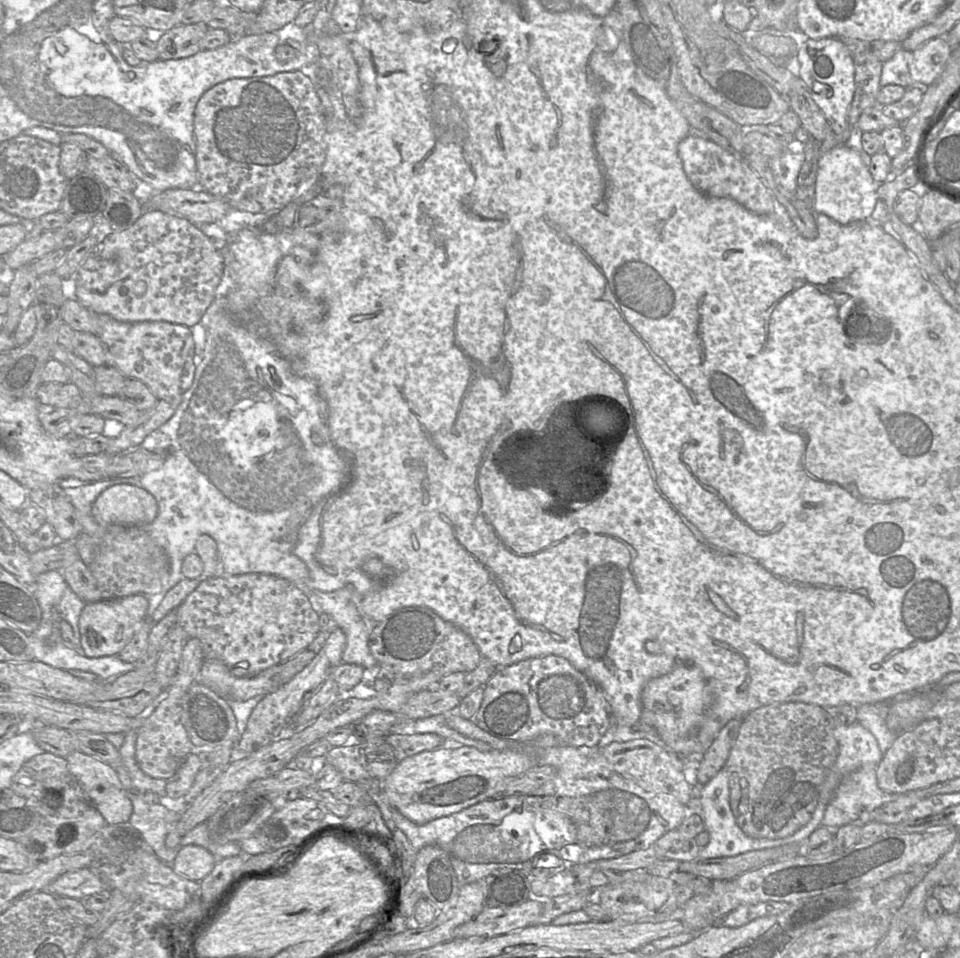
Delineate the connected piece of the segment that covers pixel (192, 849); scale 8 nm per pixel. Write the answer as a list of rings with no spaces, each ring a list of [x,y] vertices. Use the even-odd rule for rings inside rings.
[[[194,844],[182,847],[172,863],[174,871],[192,881],[202,881],[214,868],[215,856],[206,848]]]

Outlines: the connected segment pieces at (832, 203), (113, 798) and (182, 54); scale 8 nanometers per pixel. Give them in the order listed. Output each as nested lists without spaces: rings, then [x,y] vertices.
[[[854,132],[850,140],[833,147],[819,158],[813,211],[824,214],[840,224],[870,219],[871,216],[872,220],[888,226],[888,211],[885,204],[878,199],[877,185],[869,171],[869,155],[861,147],[860,135]]]
[[[77,750],[71,752],[65,759],[67,759],[70,772],[101,813],[106,823],[111,826],[128,825],[132,814],[130,794],[122,786],[114,766]]]
[[[206,23],[178,25],[163,32],[156,42],[160,60],[182,59],[201,51],[201,40],[208,30]]]

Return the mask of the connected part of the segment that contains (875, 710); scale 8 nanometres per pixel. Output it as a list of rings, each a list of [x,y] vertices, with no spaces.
[[[880,701],[863,704],[857,708],[856,721],[874,735],[883,754],[898,736],[898,733],[891,731],[886,724],[890,705],[891,701]]]

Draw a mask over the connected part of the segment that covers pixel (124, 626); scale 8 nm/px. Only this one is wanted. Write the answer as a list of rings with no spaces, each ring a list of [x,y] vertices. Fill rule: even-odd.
[[[143,594],[86,603],[79,618],[80,643],[89,658],[118,655],[147,618],[148,601]]]

